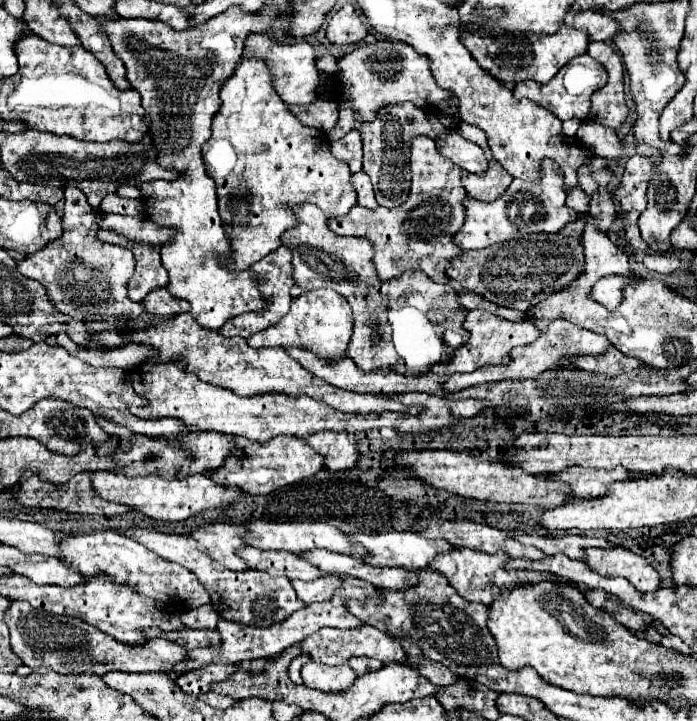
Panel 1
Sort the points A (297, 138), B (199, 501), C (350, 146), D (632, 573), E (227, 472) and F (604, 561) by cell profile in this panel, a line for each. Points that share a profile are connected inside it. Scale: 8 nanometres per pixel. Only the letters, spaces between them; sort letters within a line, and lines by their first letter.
A
B
C
D F
E

